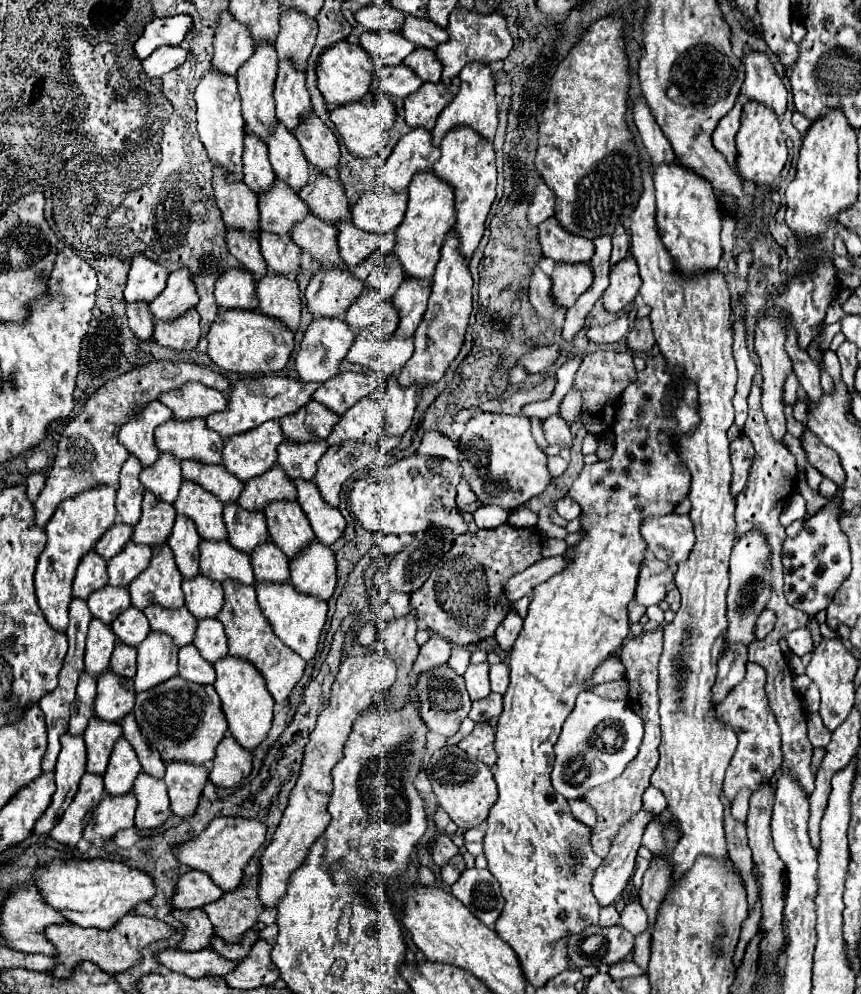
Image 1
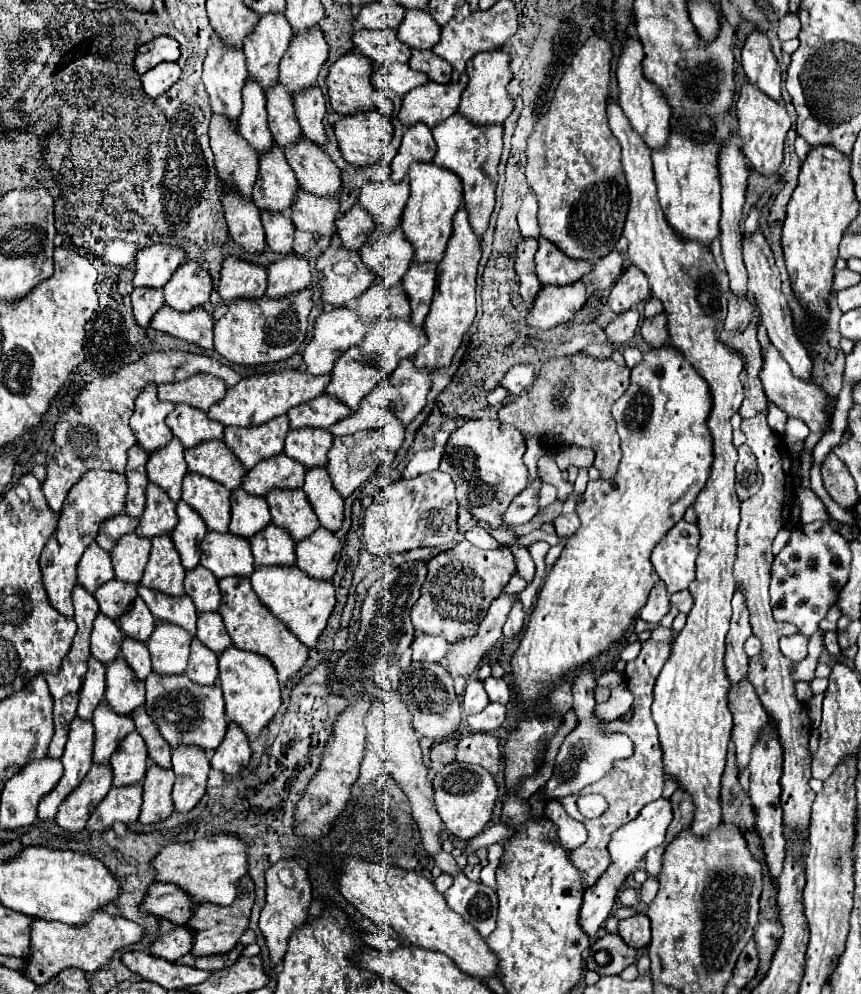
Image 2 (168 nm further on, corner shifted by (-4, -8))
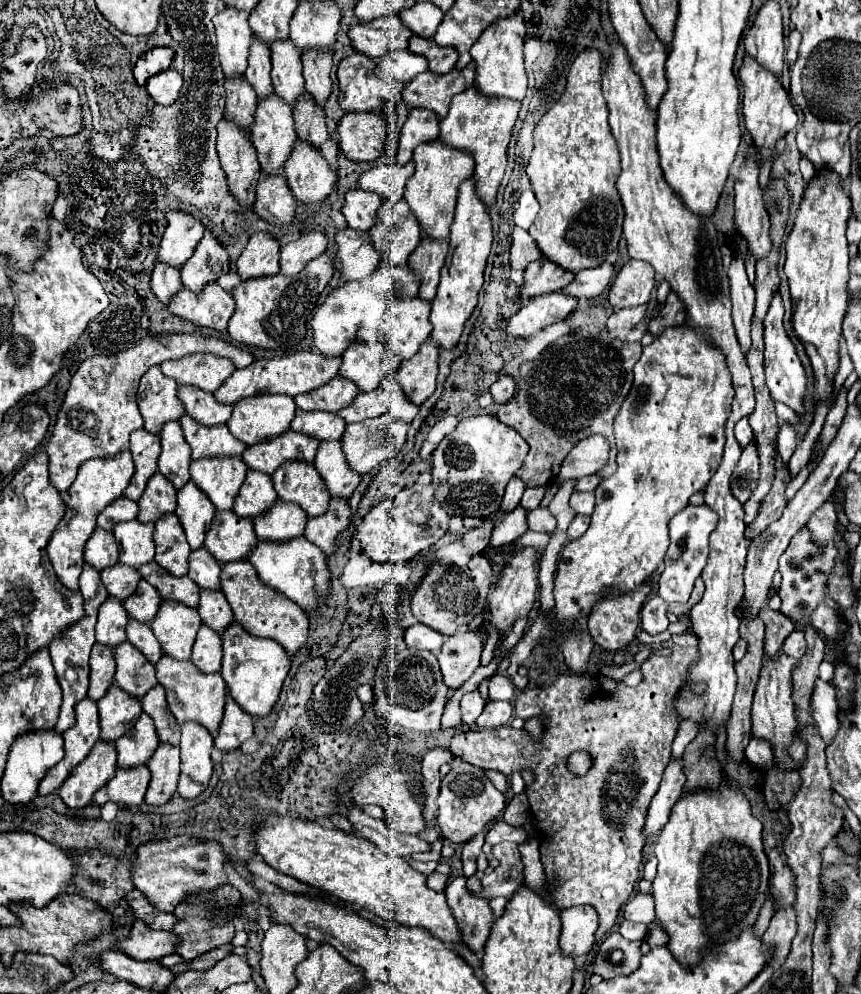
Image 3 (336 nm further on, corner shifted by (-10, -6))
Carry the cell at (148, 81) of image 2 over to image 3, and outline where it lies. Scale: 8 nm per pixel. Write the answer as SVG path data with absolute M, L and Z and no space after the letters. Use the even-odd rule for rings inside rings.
M166 69L146 81L146 91L148 95L160 103L160 105L170 105L178 99L178 93L182 89L182 75L176 69Z

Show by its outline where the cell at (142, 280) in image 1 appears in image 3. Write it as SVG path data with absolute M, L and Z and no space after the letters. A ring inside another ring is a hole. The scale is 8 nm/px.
M170 213L168 227L160 241L156 263L180 269L192 255L198 241L204 235L204 227L198 219L186 213Z

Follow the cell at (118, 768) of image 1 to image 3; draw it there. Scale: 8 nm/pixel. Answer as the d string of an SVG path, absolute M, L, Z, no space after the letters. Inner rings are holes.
M142 713L138 723L116 743L118 767L132 769L132 767L146 765L158 745L160 745L160 739L154 731L154 723L150 717Z

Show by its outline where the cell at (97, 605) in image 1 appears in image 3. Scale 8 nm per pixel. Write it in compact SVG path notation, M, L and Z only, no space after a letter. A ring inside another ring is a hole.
M116 563L114 567L102 571L100 577L102 577L102 583L104 583L106 591L112 597L116 597L118 601L126 601L136 591L136 587L142 579L136 569L126 567L122 563Z

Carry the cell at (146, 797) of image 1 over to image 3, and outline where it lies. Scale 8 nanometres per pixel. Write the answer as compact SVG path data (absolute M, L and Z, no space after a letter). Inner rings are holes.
M160 743L148 763L148 769L152 773L152 779L146 791L146 803L152 807L166 805L176 793L176 785L180 777L178 747L166 747L166 743Z

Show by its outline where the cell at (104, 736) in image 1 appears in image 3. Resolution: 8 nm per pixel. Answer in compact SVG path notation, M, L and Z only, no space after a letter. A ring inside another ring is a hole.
M114 685L98 701L98 713L100 713L100 739L106 743L114 743L124 733L128 733L130 727L134 727L134 723L142 715L142 707L140 701L134 701L118 685Z

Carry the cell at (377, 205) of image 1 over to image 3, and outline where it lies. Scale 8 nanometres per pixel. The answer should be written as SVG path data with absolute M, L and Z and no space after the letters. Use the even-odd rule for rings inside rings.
M414 163L398 167L378 165L360 177L360 189L376 193L382 201L400 201L404 197L404 185L414 175Z

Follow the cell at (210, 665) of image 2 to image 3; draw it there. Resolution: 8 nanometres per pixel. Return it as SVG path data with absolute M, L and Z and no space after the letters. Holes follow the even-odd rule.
M202 625L194 643L192 663L204 673L218 673L222 663L222 639L216 631Z

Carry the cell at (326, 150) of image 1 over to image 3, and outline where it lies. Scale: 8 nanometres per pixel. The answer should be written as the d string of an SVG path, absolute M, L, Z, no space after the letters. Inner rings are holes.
M306 55L302 63L304 63L302 75L306 81L306 93L316 105L324 107L332 93L332 79L330 79L332 55Z

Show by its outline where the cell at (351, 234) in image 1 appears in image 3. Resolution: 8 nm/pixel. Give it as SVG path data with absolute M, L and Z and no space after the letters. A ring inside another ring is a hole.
M354 189L354 191L348 191L342 213L350 229L368 231L374 225L380 205L382 201L378 201L376 195L370 195L368 191L362 191L362 189Z

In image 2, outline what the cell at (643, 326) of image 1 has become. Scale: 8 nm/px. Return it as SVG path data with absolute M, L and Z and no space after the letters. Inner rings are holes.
M662 311L660 315L656 315L656 317L648 317L648 319L644 319L640 331L642 331L644 341L646 341L650 347L658 349L660 345L664 345L664 343L668 341L668 329L666 329L666 323L668 323L668 317L666 317L664 311Z

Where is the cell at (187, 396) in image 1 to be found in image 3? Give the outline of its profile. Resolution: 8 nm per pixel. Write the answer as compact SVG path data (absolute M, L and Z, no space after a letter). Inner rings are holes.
M188 355L186 359L162 363L160 369L178 385L192 385L214 393L234 373L236 367L228 359L216 355Z

